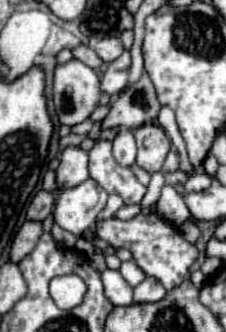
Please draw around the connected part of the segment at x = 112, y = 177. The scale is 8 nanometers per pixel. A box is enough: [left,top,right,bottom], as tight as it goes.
[90,141,146,203]

